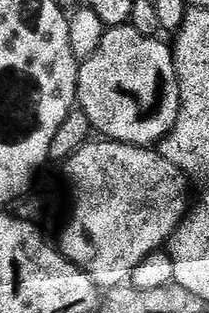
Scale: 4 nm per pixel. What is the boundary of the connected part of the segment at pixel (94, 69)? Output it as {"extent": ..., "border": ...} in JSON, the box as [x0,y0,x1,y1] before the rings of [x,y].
{"extent":[76,24,180,147],"border":[[[131,24],[105,28],[94,55],[80,62],[76,99],[78,108],[90,119],[93,130],[101,138],[118,143],[152,147],[163,141],[174,127],[180,110],[180,88],[172,59],[172,45],[159,36],[139,34]]]}

